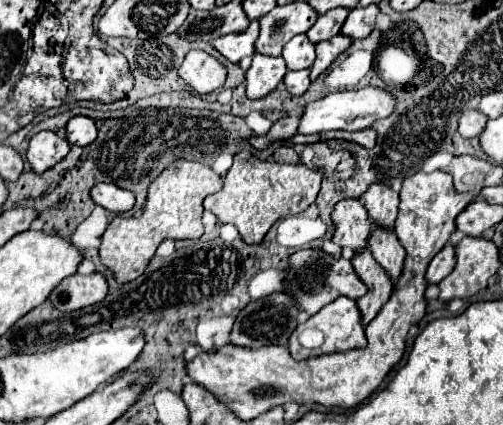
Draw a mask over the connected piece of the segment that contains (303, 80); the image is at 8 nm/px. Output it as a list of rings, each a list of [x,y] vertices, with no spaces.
[[[300,69],[300,71],[288,71],[284,75],[284,83],[286,83],[286,89],[292,93],[292,95],[302,95],[308,85],[310,85],[310,69]]]

